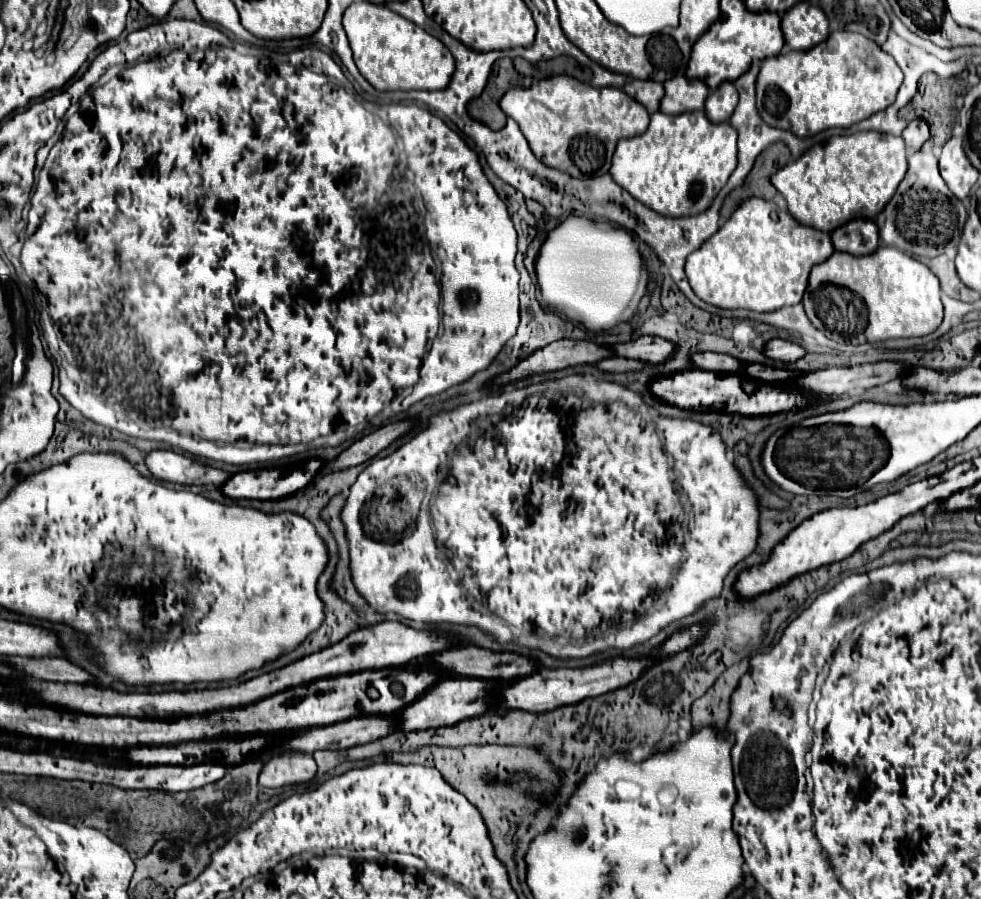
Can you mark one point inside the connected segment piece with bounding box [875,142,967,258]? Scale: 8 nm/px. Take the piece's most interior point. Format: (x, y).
(923, 218)

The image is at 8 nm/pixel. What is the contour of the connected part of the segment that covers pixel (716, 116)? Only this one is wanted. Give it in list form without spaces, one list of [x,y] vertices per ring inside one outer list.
[[[723,82],[717,90],[713,90],[705,102],[705,114],[709,122],[727,122],[737,106],[737,90],[731,82]]]

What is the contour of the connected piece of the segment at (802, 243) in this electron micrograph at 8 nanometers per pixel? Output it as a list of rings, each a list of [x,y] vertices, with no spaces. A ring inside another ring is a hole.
[[[763,198],[745,200],[731,218],[697,252],[687,258],[687,278],[693,292],[717,308],[773,312],[801,302],[809,272],[835,252],[827,232],[799,224]]]

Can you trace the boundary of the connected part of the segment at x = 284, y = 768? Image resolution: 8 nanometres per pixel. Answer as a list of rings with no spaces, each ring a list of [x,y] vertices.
[[[287,752],[275,758],[269,758],[261,770],[259,784],[265,788],[281,788],[287,784],[307,782],[317,774],[317,764],[311,754]]]

